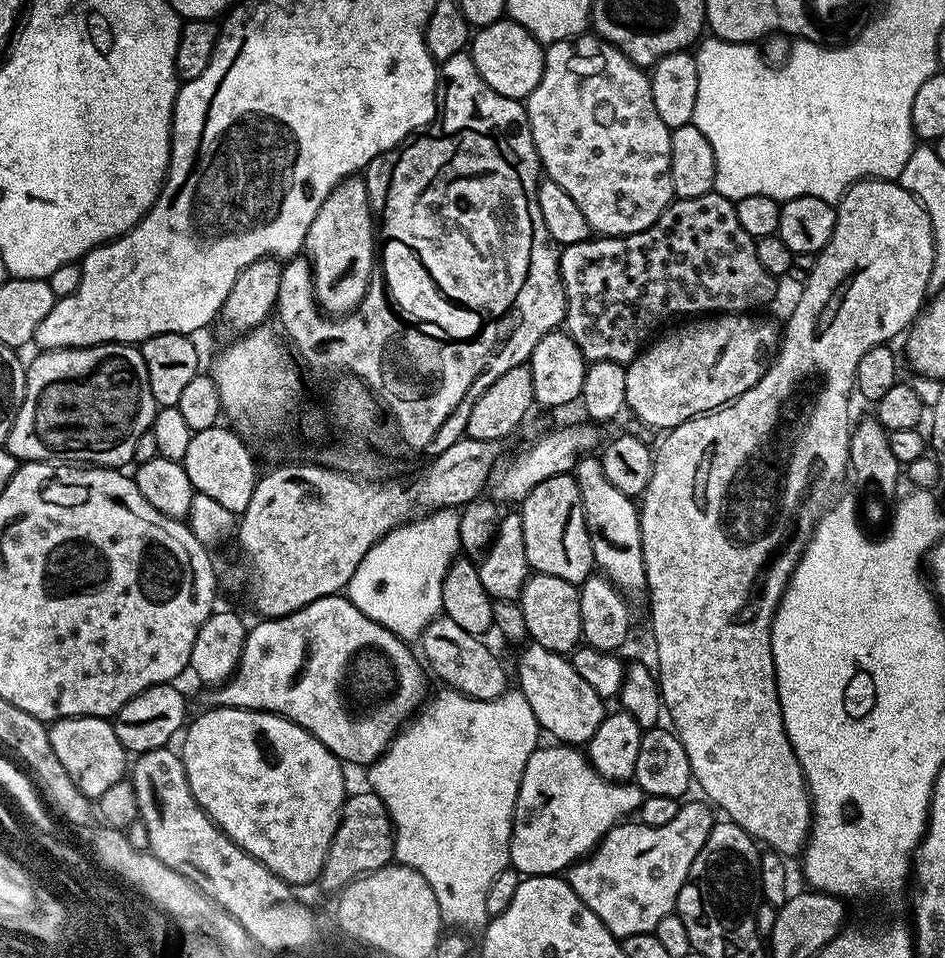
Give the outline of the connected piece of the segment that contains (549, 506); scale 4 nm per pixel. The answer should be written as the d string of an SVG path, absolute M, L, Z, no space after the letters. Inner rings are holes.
M565 474L546 478L522 501L518 515L522 518L522 538L526 542L526 558L528 567L533 573L545 572L557 576L577 586L593 575L596 559L590 546L590 534L586 526L586 518L582 510L582 498L576 485L575 475Z

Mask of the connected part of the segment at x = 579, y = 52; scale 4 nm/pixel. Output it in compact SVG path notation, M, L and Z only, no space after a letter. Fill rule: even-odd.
M595 34L554 40L544 54L544 73L526 98L528 125L547 179L566 190L593 233L629 236L646 230L674 199L670 178L671 131L654 110L649 73L622 50Z

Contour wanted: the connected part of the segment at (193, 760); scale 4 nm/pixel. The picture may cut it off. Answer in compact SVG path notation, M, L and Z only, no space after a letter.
M212 706L209 712L204 712L196 721L187 725L183 733L184 745L178 748L178 755L184 761L186 778L190 782L190 790L202 806L202 810L214 821L219 828L237 844L243 852L248 852L256 860L261 860L267 868L275 874L281 876L290 885L308 884L319 877L326 862L326 854L330 850L330 844L334 842L334 834L340 825L340 815L344 809L346 791L344 792L344 768L342 761L333 754L329 748L322 746L314 734L310 734L302 726L295 724L293 720L288 720L285 716L275 716L272 712L255 712L249 708L222 708Z

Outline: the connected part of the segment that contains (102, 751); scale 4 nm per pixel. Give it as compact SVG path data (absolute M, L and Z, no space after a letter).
M70 716L53 720L48 724L50 746L58 754L58 762L66 766L70 778L89 798L98 798L114 786L114 782L125 779L130 764L129 753L118 742L116 725L103 716Z

